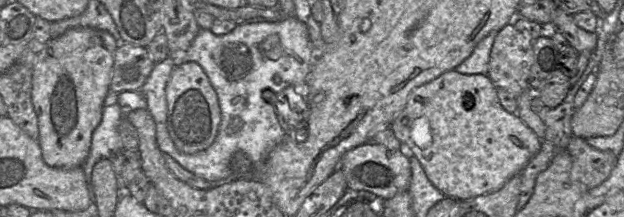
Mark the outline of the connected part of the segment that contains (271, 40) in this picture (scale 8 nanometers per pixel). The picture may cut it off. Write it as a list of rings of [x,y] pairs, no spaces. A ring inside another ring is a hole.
[[[296,16],[283,17],[278,22],[252,22],[237,25],[235,29],[225,35],[215,35],[210,29],[199,29],[197,36],[186,51],[169,53],[166,60],[153,66],[145,84],[140,89],[146,99],[147,110],[155,122],[156,140],[160,151],[170,155],[184,169],[213,185],[233,181],[231,157],[235,152],[243,151],[251,160],[250,173],[243,179],[260,181],[263,164],[267,156],[285,138],[285,133],[277,119],[275,106],[265,100],[263,92],[270,90],[276,95],[288,86],[294,86],[296,89],[303,87],[313,61],[314,49],[309,39],[308,27]],[[189,61],[198,63],[205,71],[217,93],[221,110],[221,122],[214,142],[210,147],[196,154],[184,154],[178,151],[167,129],[167,82],[175,65]]]

